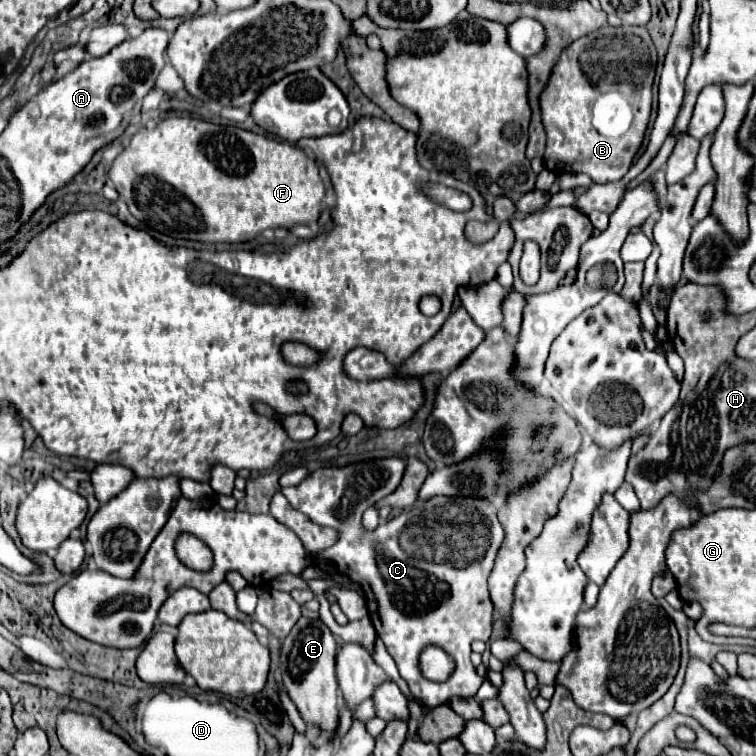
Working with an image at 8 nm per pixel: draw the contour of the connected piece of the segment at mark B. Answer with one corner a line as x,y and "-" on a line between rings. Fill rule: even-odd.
605,25
573,41
553,65
539,97
547,133
545,167
585,173
593,183
619,181
629,171
647,129
655,67
657,53
645,27

